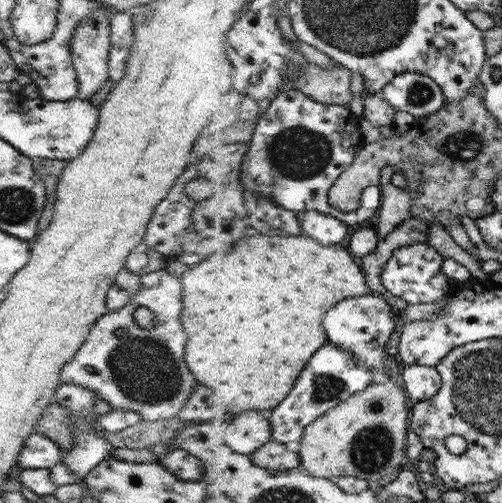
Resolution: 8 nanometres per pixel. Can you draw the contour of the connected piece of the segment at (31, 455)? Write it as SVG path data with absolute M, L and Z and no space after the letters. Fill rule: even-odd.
M32 433L21 449L17 464L23 469L47 467L62 462L65 453L60 446L43 434Z

